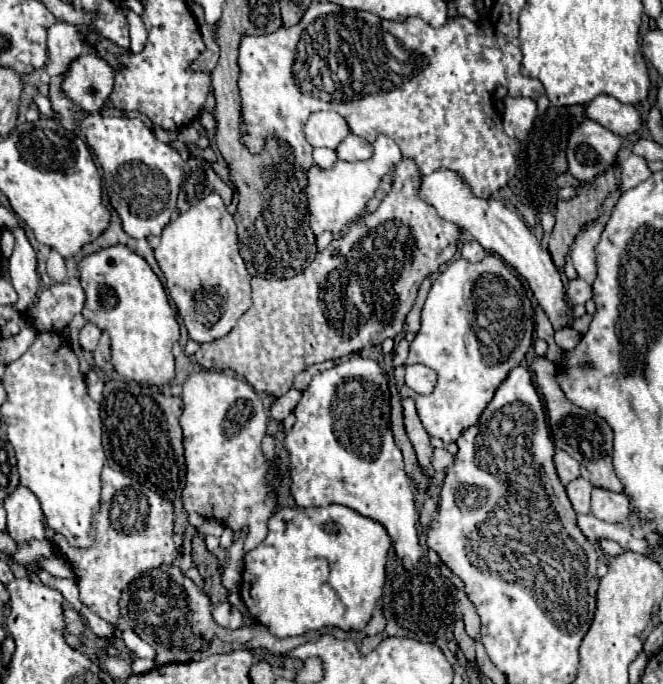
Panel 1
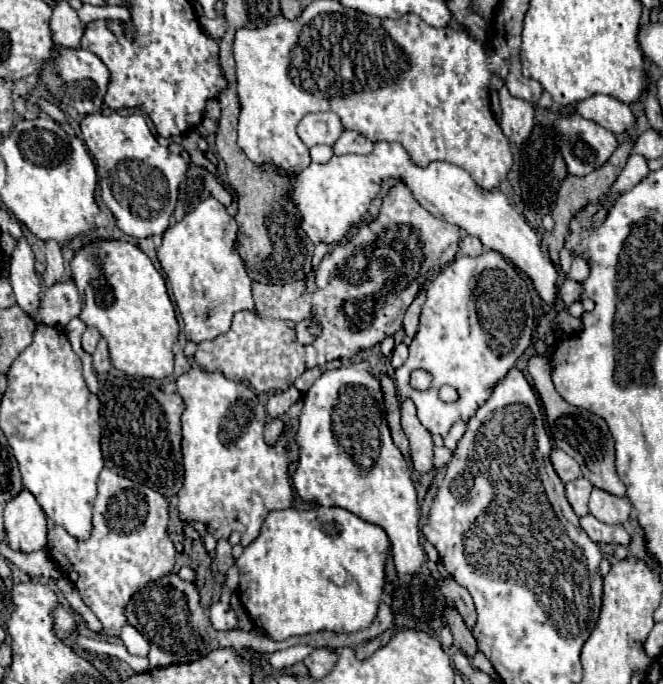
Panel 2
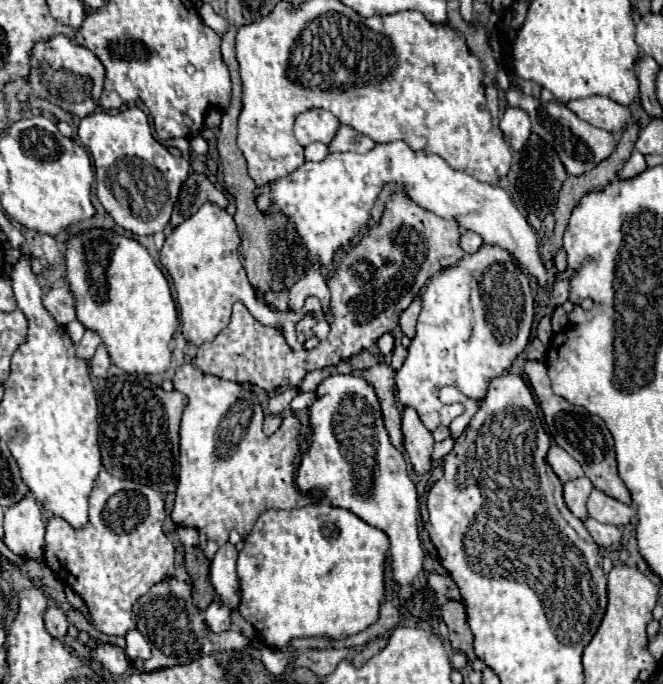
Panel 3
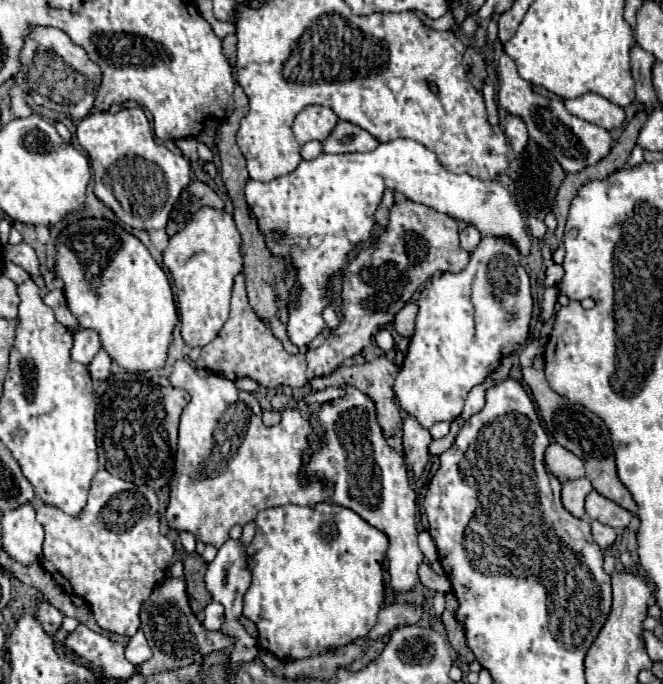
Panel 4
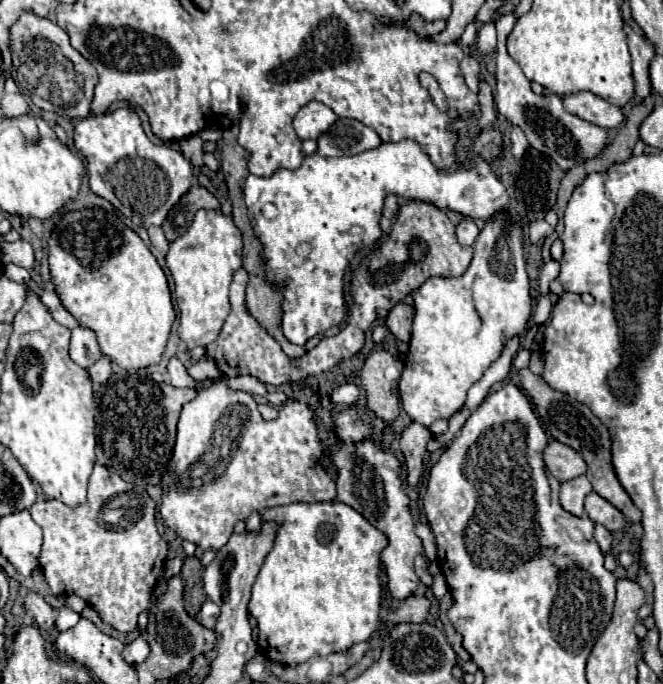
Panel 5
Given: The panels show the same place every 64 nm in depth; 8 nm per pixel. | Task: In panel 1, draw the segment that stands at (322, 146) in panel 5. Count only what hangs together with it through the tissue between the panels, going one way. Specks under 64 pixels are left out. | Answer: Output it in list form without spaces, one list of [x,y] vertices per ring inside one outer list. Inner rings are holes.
[[[348,134],[348,136],[338,144],[336,154],[338,154],[338,158],[350,160],[350,162],[368,160],[368,158],[372,156],[372,144],[366,142],[364,138],[356,136],[356,134]]]

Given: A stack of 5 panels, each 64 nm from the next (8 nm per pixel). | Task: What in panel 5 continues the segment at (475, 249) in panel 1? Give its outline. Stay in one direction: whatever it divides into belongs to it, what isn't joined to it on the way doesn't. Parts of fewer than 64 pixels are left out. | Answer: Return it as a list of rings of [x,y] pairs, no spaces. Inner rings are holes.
[[[462,218],[458,224],[456,224],[456,240],[458,240],[458,244],[462,244],[462,246],[472,246],[474,244],[474,240],[476,240],[476,236],[478,236],[478,226],[476,226],[476,222],[474,220],[470,220],[470,218]]]

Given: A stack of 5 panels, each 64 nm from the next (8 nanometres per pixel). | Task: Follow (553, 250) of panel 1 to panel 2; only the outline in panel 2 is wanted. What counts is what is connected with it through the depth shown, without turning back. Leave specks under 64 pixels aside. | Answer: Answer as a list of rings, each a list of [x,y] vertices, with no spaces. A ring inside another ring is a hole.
[[[626,136],[626,140],[616,148],[616,152],[610,156],[610,160],[608,160],[604,166],[596,168],[596,170],[590,172],[588,176],[580,176],[580,178],[578,178],[578,176],[566,176],[566,180],[562,182],[560,192],[558,192],[558,200],[556,200],[556,208],[552,210],[552,218],[554,218],[556,226],[554,226],[552,236],[550,236],[550,240],[548,240],[548,254],[550,254],[552,262],[554,262],[556,266],[558,266],[558,252],[562,250],[564,240],[566,240],[566,236],[568,236],[568,224],[570,224],[570,220],[572,220],[588,202],[600,200],[600,198],[604,198],[604,196],[608,194],[608,190],[612,188],[612,184],[614,184],[616,178],[618,178],[620,168],[626,164],[626,160],[628,160],[628,156],[630,156],[630,152],[632,152],[632,146],[634,146],[632,136]],[[614,166],[616,166],[616,172],[614,172]]]

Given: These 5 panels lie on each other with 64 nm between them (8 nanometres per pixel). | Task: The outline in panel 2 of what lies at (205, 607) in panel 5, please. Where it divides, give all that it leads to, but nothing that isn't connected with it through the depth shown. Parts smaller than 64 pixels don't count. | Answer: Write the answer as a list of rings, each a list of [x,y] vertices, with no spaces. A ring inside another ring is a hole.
[[[226,600],[212,604],[208,608],[208,618],[210,618],[210,622],[216,630],[232,630],[232,628],[238,626],[236,614],[234,614],[234,610],[230,608],[230,604]]]

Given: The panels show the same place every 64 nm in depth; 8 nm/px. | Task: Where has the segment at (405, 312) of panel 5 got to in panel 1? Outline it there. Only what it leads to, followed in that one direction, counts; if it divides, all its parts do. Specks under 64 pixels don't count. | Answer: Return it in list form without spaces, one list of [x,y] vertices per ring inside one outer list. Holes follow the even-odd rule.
[[[426,278],[426,280],[420,284],[418,298],[416,298],[412,310],[410,310],[408,316],[406,316],[406,324],[408,324],[408,330],[410,330],[412,334],[416,334],[416,332],[420,330],[420,312],[422,312],[422,306],[424,306],[424,302],[426,302],[426,296],[428,296],[430,286],[432,286],[432,280],[430,280],[430,278]]]

